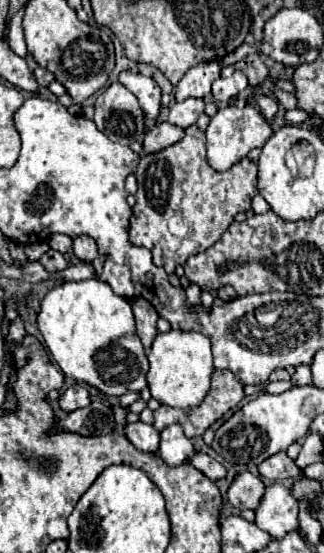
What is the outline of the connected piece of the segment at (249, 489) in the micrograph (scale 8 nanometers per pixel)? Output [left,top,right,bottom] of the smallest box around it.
[228,471,264,509]

